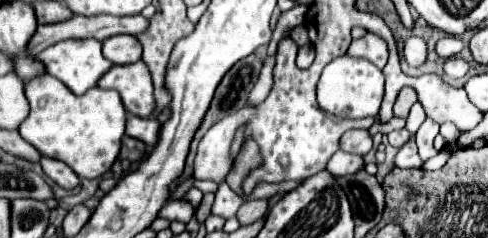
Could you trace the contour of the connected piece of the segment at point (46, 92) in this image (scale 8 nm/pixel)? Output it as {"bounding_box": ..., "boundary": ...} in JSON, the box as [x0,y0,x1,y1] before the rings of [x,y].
{"bounding_box":[19,75,127,179],"boundary":[[[47,75],[41,81],[29,81],[25,95],[29,95],[31,113],[21,123],[19,133],[41,155],[65,161],[81,179],[97,179],[111,169],[121,151],[127,125],[127,113],[117,91],[97,87],[79,97],[61,81]]]}

